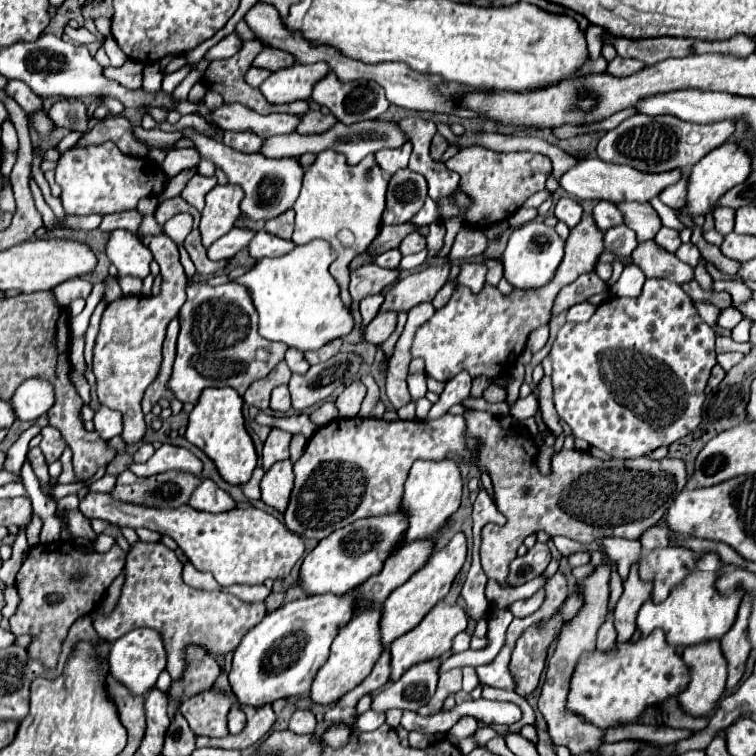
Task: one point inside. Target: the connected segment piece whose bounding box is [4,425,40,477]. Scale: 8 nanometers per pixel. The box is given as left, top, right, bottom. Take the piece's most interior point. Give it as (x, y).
(16, 455)

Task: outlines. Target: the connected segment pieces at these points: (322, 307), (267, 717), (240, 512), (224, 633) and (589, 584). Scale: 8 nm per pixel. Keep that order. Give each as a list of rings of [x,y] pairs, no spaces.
[[[322,239],[296,245],[282,257],[264,257],[236,281],[250,291],[252,303],[260,315],[260,335],[270,341],[282,341],[300,351],[320,349],[336,337],[352,331],[350,311],[340,301],[340,289],[328,273],[334,251]]]
[[[242,705],[248,723],[244,727],[242,733],[238,735],[230,735],[230,737],[222,737],[222,739],[214,739],[214,737],[196,737],[196,747],[220,747],[220,749],[246,749],[250,745],[254,745],[256,741],[260,741],[270,727],[276,721],[276,715],[272,711],[272,705],[260,705],[260,709],[250,707],[250,705]]]
[[[88,493],[80,501],[80,511],[88,519],[106,519],[120,527],[146,527],[160,535],[170,535],[184,551],[188,561],[214,575],[222,585],[256,585],[266,579],[282,579],[290,575],[292,567],[304,555],[304,541],[300,535],[286,529],[274,515],[260,509],[230,509],[218,515],[196,511],[190,505],[180,509],[150,509],[142,505],[130,505],[114,501],[108,493]]]
[[[142,543],[132,545],[126,557],[126,581],[138,583],[124,593],[116,609],[108,617],[92,613],[94,629],[100,637],[106,637],[114,643],[120,635],[138,629],[150,627],[158,631],[164,639],[164,649],[168,653],[168,673],[172,679],[178,679],[184,671],[184,649],[188,643],[196,643],[212,653],[228,653],[238,647],[244,633],[258,625],[264,615],[264,603],[244,603],[238,597],[224,591],[200,591],[192,589],[182,581],[182,563],[172,549],[162,543]]]
[[[602,553],[602,565],[598,565],[586,579],[576,583],[576,593],[582,599],[582,607],[572,617],[572,621],[566,621],[560,631],[560,639],[556,645],[554,655],[548,661],[548,671],[546,671],[546,681],[542,685],[538,709],[542,711],[544,719],[548,721],[548,731],[550,737],[556,745],[566,745],[572,755],[582,755],[582,753],[594,753],[604,745],[604,729],[596,729],[590,721],[584,721],[584,717],[576,717],[576,713],[568,713],[566,703],[568,703],[568,681],[572,681],[572,669],[576,667],[576,661],[582,657],[582,653],[588,653],[596,649],[596,633],[600,625],[606,619],[608,613],[608,579],[610,579],[610,557]]]

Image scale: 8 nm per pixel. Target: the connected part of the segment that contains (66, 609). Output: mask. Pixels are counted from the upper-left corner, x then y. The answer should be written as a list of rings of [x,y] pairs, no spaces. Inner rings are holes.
[[[72,541],[36,545],[36,549],[28,551],[26,561],[16,575],[16,589],[22,597],[22,603],[16,615],[10,617],[10,631],[14,635],[34,635],[28,647],[28,655],[46,665],[46,669],[56,669],[62,641],[70,625],[78,617],[92,613],[94,607],[102,603],[106,589],[122,573],[122,569],[124,551],[118,545],[106,553],[80,553],[72,547]]]

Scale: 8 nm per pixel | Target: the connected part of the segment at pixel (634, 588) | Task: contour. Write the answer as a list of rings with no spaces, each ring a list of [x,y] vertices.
[[[636,563],[630,569],[628,579],[624,581],[624,593],[616,603],[614,611],[614,629],[618,633],[616,641],[624,643],[630,641],[630,637],[636,631],[636,613],[640,611],[640,605],[648,601],[652,591],[652,583],[642,583],[636,573]]]

